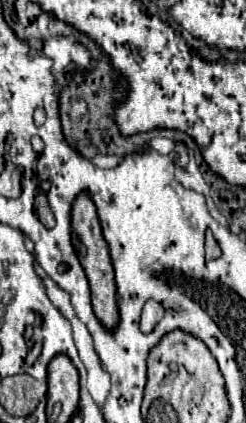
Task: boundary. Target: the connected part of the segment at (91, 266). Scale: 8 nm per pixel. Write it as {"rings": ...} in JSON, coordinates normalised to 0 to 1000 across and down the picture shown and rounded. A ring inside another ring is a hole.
{"rings":[[[329,456],[297,485],[297,579],[305,593],[321,603],[321,617],[354,645],[362,674],[370,674],[370,707],[378,707],[378,735],[394,745],[394,754],[411,759],[419,773],[435,773],[443,783],[484,764],[484,730],[476,730],[476,712],[467,712],[467,641],[451,626],[451,603],[443,603],[443,579],[411,551],[411,532],[402,532],[402,513],[386,499],[378,475],[362,470],[354,456]]]}

